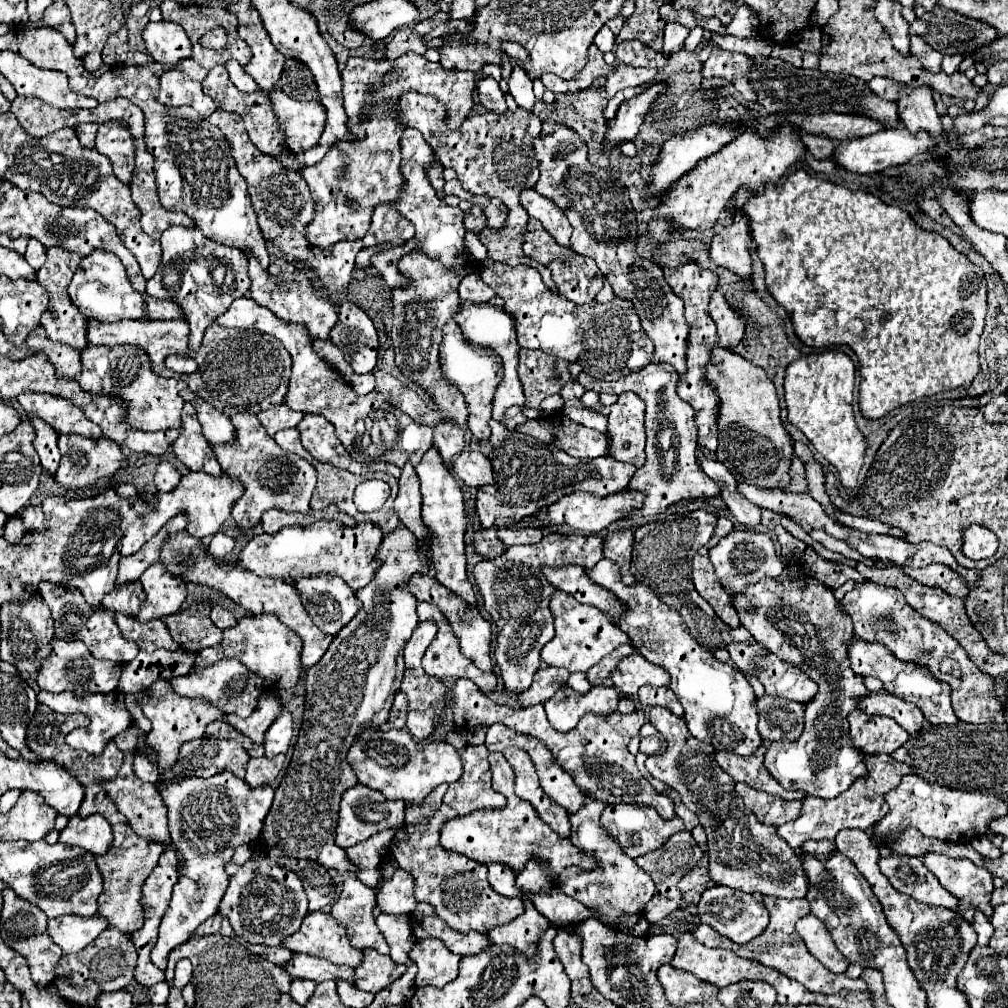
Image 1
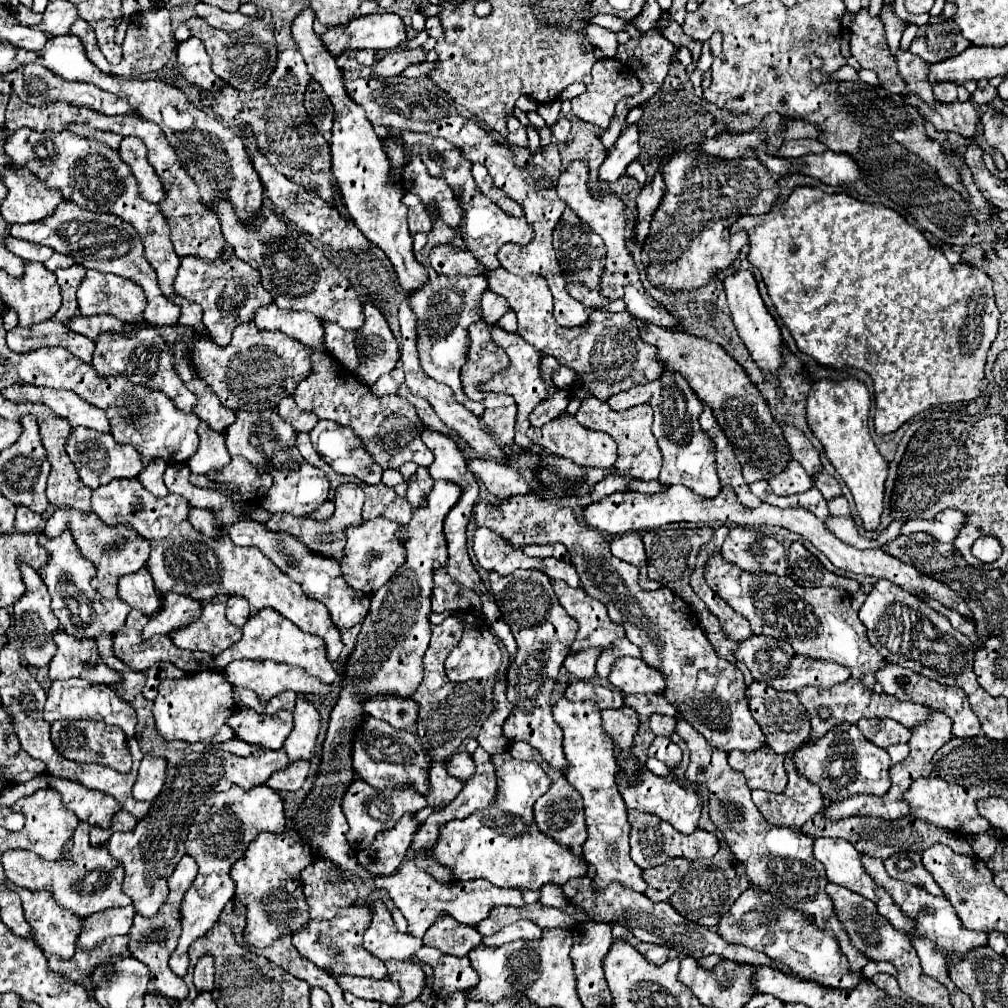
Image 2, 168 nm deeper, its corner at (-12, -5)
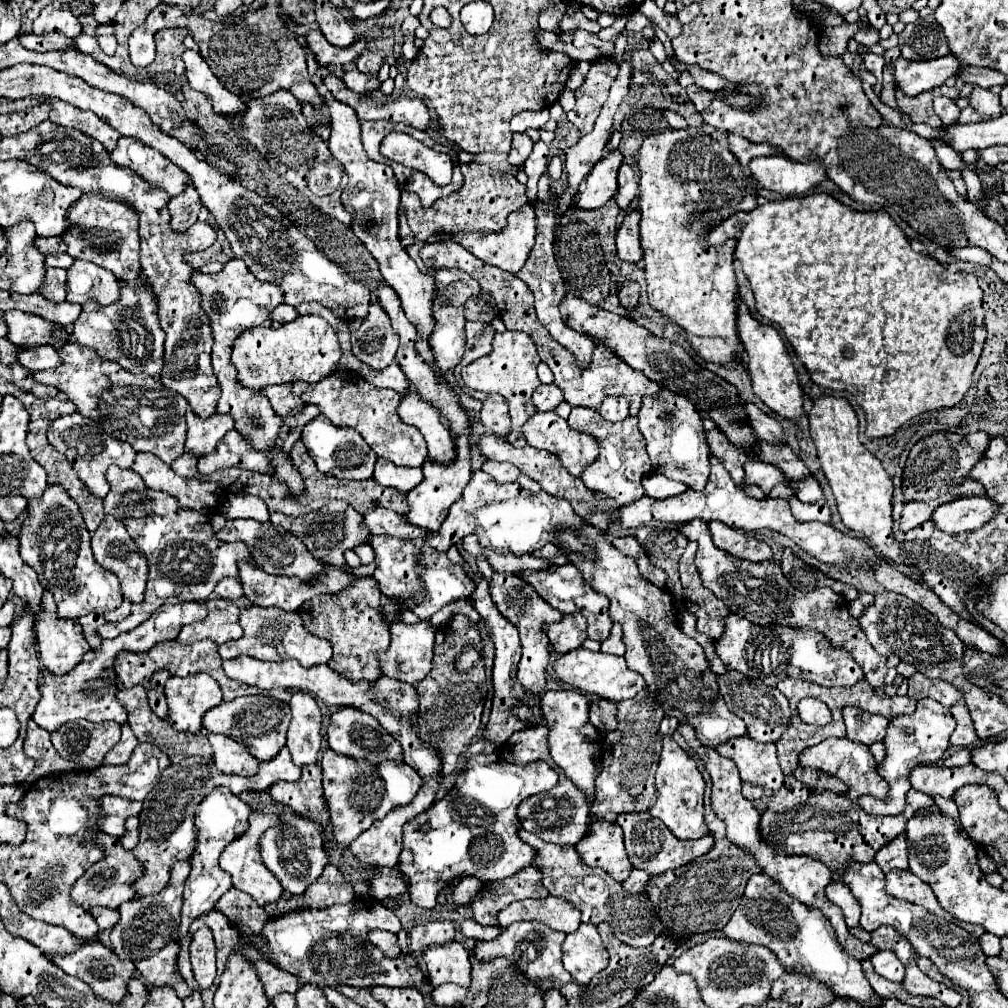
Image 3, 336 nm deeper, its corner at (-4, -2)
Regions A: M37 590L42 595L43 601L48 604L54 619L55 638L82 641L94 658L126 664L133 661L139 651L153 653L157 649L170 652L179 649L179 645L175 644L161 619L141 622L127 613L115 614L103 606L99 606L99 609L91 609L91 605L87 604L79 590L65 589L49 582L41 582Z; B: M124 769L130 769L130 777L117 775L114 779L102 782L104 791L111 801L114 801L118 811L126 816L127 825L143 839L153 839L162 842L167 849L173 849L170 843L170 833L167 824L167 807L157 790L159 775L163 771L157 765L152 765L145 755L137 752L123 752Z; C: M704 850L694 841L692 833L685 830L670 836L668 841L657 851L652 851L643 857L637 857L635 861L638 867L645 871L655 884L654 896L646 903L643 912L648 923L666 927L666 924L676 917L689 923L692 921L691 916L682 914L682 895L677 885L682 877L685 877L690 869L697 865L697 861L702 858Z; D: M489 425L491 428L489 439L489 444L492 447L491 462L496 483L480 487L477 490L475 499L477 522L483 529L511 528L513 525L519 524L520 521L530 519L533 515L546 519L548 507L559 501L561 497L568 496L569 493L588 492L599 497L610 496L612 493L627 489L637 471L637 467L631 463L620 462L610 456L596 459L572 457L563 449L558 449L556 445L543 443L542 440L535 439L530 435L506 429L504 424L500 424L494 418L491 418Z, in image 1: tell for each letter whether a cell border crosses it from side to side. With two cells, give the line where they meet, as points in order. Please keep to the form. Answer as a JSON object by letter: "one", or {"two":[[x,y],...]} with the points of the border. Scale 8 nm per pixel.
{"A":{"two":[[115,614],[114,620],[119,632],[141,650]]},"B":{"two":[[135,752],[131,769],[141,780],[156,784]]},"C":"one","D":"one"}

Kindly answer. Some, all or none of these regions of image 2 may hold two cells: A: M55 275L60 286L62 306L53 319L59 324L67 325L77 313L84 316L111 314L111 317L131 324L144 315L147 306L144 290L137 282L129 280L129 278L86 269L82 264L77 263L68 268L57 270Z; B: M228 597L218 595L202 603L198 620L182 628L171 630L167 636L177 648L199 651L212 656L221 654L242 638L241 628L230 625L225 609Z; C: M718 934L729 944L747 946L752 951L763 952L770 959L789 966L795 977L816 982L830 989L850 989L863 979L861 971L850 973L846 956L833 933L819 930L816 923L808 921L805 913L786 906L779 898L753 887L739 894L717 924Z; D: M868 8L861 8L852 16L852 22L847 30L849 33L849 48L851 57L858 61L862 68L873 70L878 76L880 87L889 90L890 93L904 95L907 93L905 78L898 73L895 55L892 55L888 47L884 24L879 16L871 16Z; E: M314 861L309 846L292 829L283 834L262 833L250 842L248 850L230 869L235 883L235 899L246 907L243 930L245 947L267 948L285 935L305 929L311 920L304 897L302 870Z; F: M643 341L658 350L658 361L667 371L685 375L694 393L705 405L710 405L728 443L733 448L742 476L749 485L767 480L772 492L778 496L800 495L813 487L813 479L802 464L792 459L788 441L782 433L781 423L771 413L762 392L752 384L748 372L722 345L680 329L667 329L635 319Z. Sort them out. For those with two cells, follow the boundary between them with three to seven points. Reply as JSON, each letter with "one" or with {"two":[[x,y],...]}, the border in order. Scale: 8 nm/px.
{"A":{"two":[[87,269],[76,290],[79,312]]},"B":"one","C":"one","D":"one","E":"one","F":{"two":[[793,459],[782,471],[767,480]]}}

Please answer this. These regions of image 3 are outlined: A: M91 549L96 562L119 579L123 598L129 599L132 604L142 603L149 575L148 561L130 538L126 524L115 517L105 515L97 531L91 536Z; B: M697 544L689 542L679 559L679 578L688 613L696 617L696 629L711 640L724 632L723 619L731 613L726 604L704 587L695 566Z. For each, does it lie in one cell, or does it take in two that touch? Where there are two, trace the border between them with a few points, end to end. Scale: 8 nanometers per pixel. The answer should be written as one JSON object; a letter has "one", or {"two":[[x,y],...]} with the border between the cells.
{"A":"one","B":"one"}

